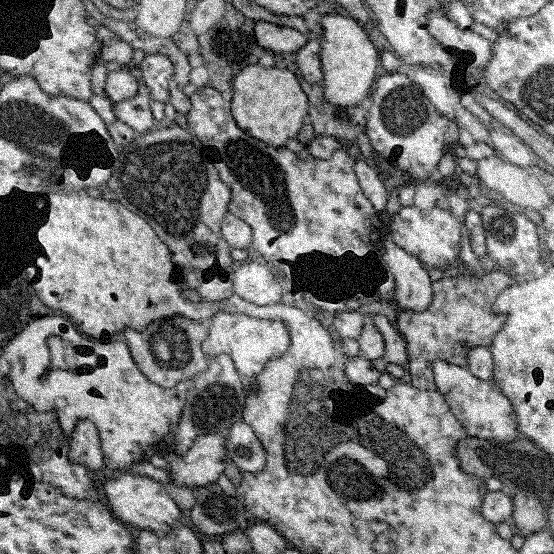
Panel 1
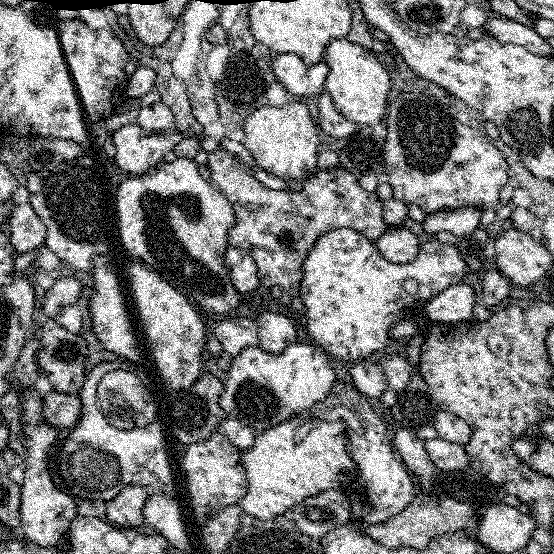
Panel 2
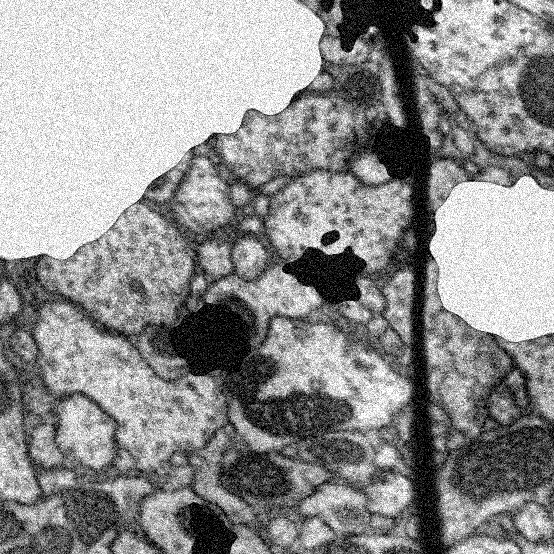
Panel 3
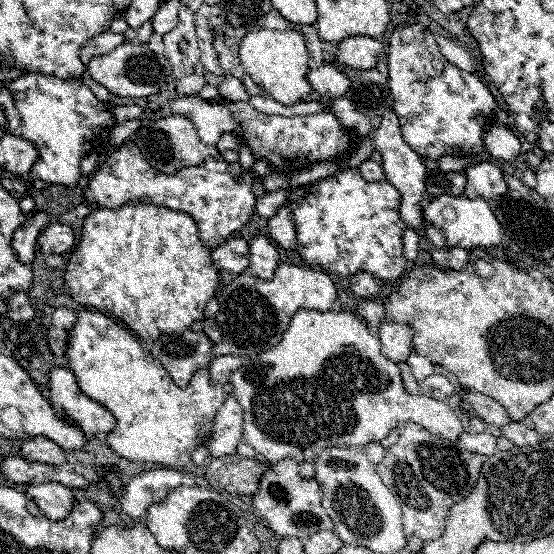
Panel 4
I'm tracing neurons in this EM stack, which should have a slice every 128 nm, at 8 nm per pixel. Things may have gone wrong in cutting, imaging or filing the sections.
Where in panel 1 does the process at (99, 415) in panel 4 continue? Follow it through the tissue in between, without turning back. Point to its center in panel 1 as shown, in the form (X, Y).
(140, 501)

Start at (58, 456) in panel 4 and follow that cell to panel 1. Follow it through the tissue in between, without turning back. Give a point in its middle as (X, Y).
(86, 448)

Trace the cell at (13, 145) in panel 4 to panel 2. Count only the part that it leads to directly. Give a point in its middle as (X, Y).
(28, 233)

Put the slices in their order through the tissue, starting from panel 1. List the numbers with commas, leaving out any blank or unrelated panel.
1, 2, 3, 4

